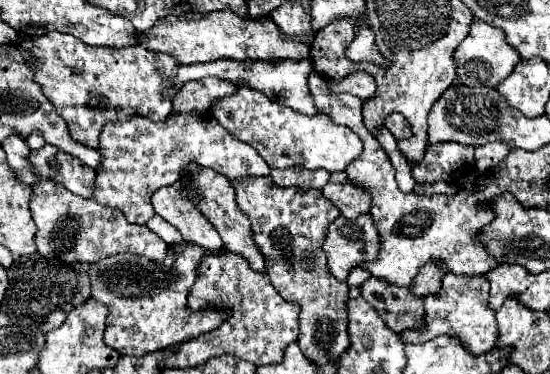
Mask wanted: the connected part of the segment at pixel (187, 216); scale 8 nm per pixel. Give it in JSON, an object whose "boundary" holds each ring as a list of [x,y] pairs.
{"boundary":[[[173,186],[159,188],[153,194],[153,208],[161,218],[165,218],[169,224],[173,224],[183,234],[185,240],[199,244],[199,246],[207,248],[209,252],[223,248],[223,242],[221,242],[221,236],[217,234],[217,230]]]}

